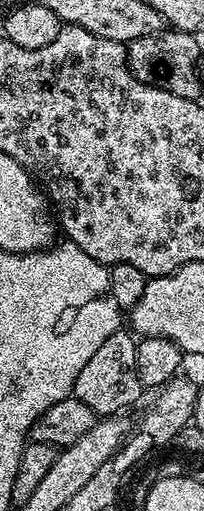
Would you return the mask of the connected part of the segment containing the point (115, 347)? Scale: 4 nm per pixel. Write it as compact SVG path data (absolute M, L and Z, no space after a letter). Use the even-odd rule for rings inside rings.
M127 329L115 330L107 335L102 344L98 344L98 352L90 356L90 361L78 372L78 380L74 380L72 397L82 400L86 408L90 408L97 416L120 416L127 406L132 406L145 393L146 387L138 380L138 372L134 364L137 339Z

